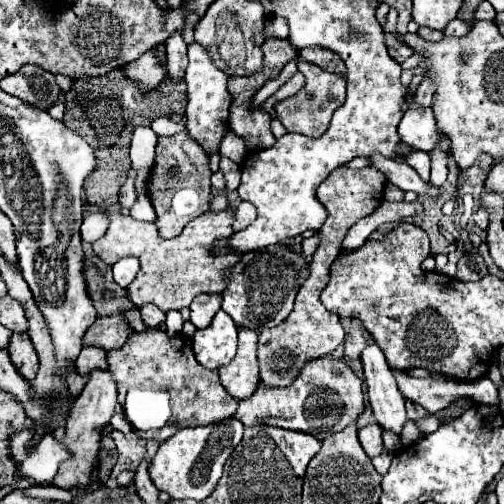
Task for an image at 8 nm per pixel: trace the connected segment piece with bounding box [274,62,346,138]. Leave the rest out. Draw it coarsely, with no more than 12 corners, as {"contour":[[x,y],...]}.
{"contour":[[298,62],[298,94],[274,110],[288,132],[320,138],[346,100],[342,76]]}

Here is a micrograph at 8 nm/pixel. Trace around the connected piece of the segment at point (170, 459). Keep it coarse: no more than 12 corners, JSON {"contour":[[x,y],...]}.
{"contour":[[236,418],[182,428],[150,464],[158,490],[204,500],[242,440]]}

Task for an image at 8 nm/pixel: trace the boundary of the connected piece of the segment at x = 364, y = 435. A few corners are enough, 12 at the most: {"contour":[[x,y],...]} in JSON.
{"contour":[[370,424],[358,430],[364,452],[374,458],[384,452],[382,428]]}

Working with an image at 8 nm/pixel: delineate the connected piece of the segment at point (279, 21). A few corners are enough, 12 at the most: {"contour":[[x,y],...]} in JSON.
{"contour":[[272,18],[264,26],[264,36],[288,38],[288,20]]}

